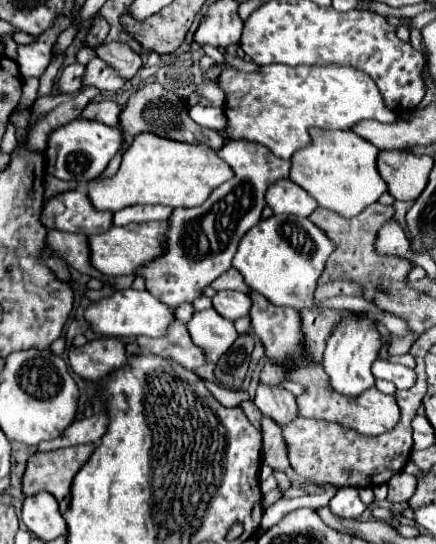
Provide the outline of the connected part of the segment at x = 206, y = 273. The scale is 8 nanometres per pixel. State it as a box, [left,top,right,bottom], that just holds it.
[135,139,291,309]

